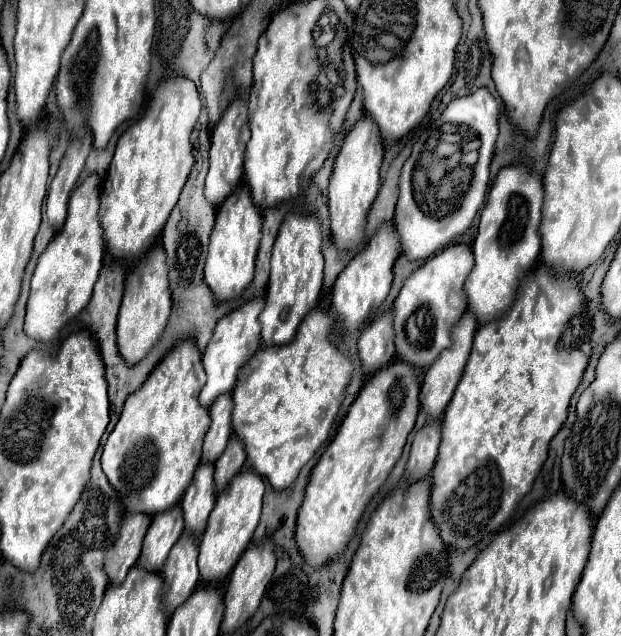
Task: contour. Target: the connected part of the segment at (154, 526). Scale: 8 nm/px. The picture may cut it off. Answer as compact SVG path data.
M179 504L167 512L153 516L149 532L143 540L141 560L137 560L137 564L141 564L149 572L161 572L169 556L169 550L179 540L181 532L183 532L183 512Z

